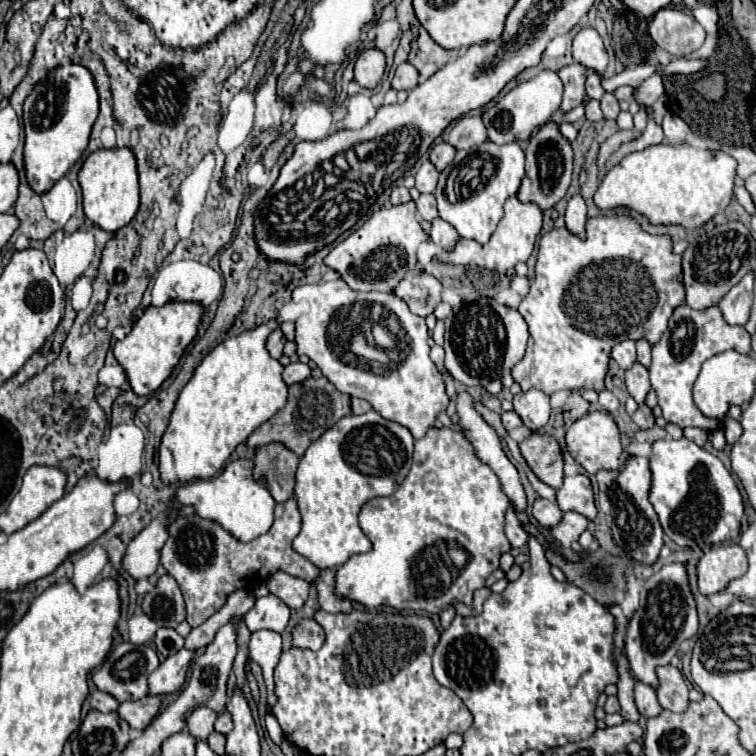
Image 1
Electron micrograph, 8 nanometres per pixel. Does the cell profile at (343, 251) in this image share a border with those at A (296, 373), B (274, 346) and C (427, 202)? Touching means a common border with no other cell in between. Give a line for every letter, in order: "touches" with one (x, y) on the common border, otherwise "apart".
A: apart
B: apart
C: touches (418, 212)

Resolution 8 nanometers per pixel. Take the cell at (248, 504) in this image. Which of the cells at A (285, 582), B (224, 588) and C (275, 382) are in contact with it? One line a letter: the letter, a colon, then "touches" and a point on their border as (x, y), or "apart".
A: apart
B: touches (226, 530)
C: touches (199, 479)

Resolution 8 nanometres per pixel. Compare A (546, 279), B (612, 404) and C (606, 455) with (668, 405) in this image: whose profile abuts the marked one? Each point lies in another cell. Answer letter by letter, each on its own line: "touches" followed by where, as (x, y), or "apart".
A: touches (668, 324)
B: apart
C: apart

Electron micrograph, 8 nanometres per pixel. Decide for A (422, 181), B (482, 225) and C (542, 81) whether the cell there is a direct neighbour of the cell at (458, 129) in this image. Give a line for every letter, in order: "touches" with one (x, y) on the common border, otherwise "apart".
A: apart
B: touches (473, 147)
C: touches (485, 125)

